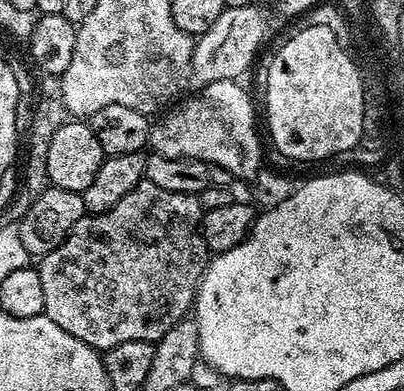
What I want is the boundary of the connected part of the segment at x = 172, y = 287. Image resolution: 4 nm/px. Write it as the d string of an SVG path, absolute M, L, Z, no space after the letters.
M144 181L135 188L131 188L131 192L127 192L127 196L123 196L123 200L119 200L119 204L115 204L115 208L102 214L86 214L84 218L79 220L79 224L75 224L75 228L71 228L67 240L63 240L63 244L59 244L59 248L47 252L45 257L40 259L39 269L43 280L45 317L51 319L55 324L59 324L59 328L63 328L63 332L71 332L71 336L83 340L83 344L87 344L92 350L98 352L115 348L115 344L127 344L128 342L155 344L174 324L182 321L190 313L193 299L197 297L197 285L201 282L201 271L207 265L205 241L201 235L201 216L203 213L201 201L202 199L196 194L167 192L163 188L159 188L159 184Z

